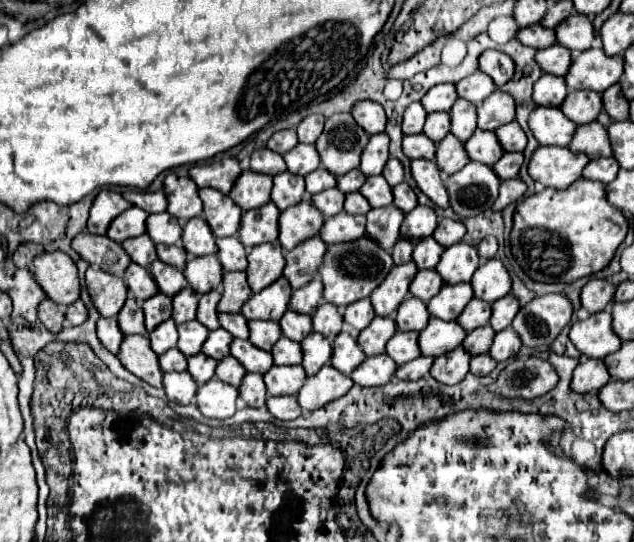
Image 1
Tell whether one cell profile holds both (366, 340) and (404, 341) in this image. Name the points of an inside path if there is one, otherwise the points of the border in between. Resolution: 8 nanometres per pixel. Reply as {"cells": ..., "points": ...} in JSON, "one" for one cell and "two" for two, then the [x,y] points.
{"cells":"two","points":[[386,353],[387,342],[389,342],[389,340],[398,331]]}

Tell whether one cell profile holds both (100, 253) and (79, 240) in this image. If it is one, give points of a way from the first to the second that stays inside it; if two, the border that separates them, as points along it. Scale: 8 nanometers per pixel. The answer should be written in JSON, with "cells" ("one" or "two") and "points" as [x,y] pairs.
{"cells":"one","points":[[91,247]]}

